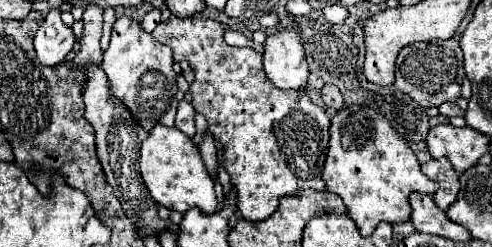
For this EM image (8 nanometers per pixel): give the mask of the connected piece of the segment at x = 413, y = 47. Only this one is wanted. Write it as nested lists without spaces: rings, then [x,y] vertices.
[[[462,28],[448,40],[430,40],[430,42],[416,42],[406,46],[396,60],[396,82],[388,88],[390,92],[404,92],[414,102],[418,102],[422,108],[440,106],[442,102],[458,100],[460,98],[460,86],[464,80],[464,60],[460,50],[460,36]]]

